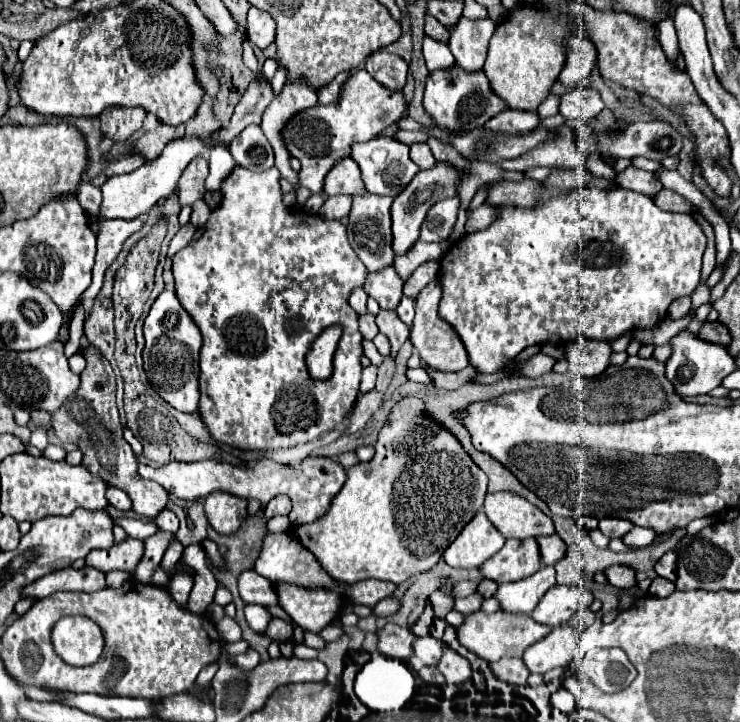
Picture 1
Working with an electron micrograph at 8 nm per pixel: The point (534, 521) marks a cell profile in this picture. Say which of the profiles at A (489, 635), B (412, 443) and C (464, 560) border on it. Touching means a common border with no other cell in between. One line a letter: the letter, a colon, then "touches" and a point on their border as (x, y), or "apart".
A: apart
B: touches (483, 500)
C: touches (492, 525)

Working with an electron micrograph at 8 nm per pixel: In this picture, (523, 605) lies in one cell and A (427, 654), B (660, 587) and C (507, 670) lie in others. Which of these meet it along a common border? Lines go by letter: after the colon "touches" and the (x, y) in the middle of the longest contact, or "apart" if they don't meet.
A: apart
B: apart
C: apart

